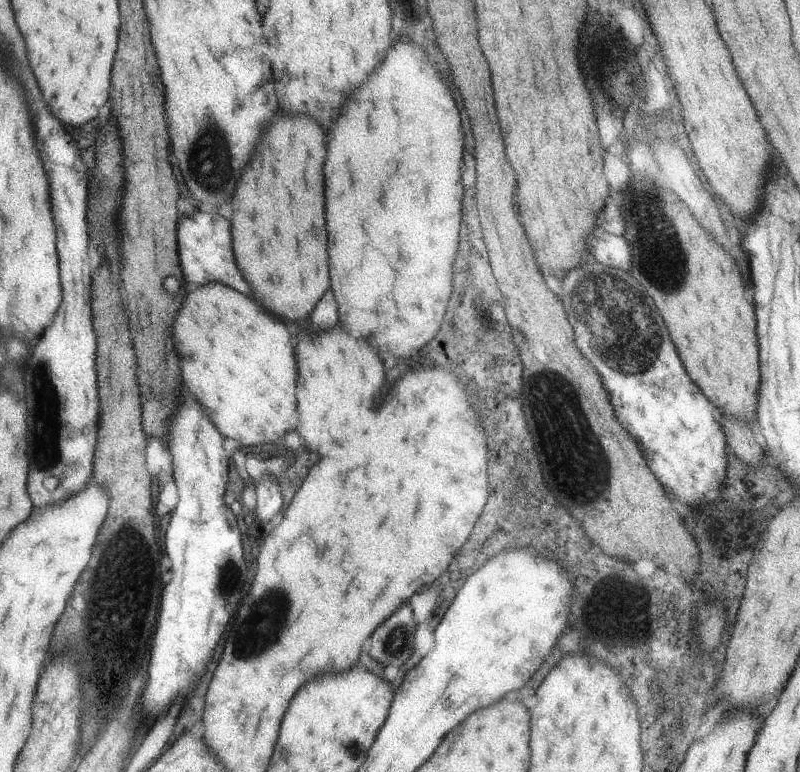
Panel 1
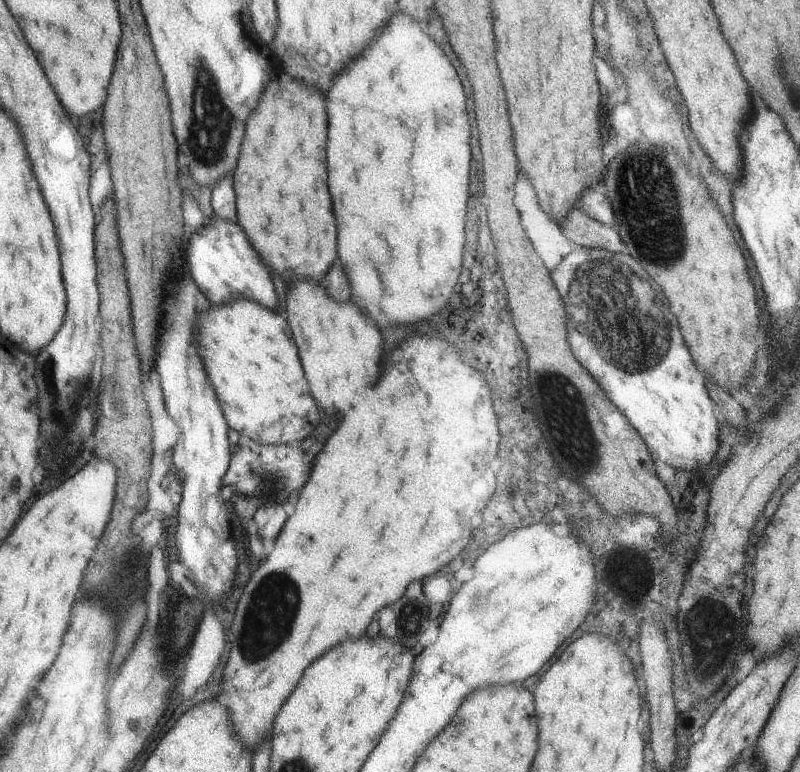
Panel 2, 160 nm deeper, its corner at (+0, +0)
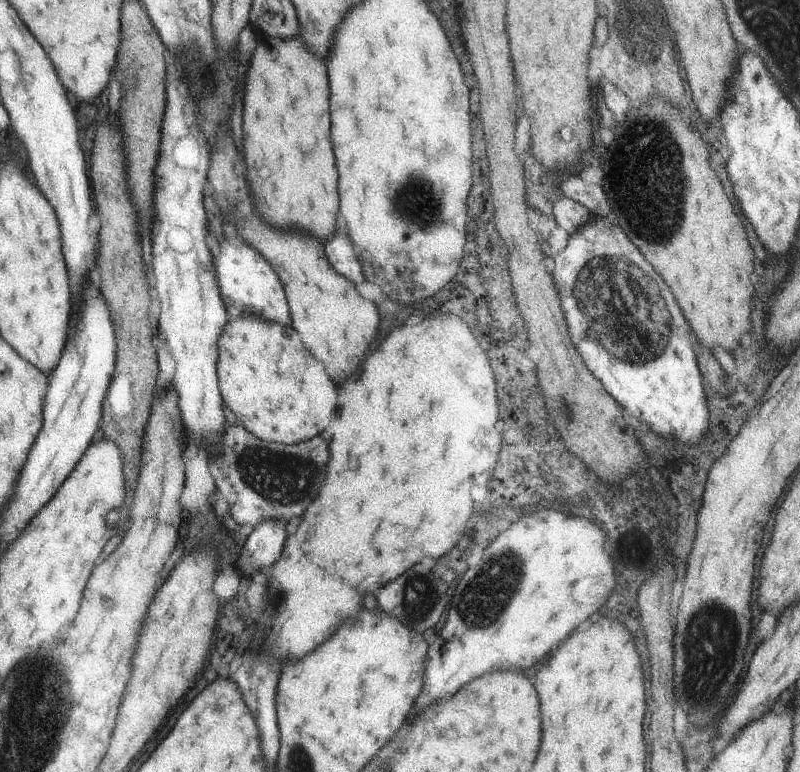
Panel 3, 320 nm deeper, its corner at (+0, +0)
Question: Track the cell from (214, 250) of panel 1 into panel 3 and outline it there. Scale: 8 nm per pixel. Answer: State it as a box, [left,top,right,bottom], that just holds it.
[212,234,291,326]

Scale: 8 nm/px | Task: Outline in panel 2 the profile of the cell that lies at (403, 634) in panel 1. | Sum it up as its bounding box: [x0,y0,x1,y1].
[377,582,433,648]

